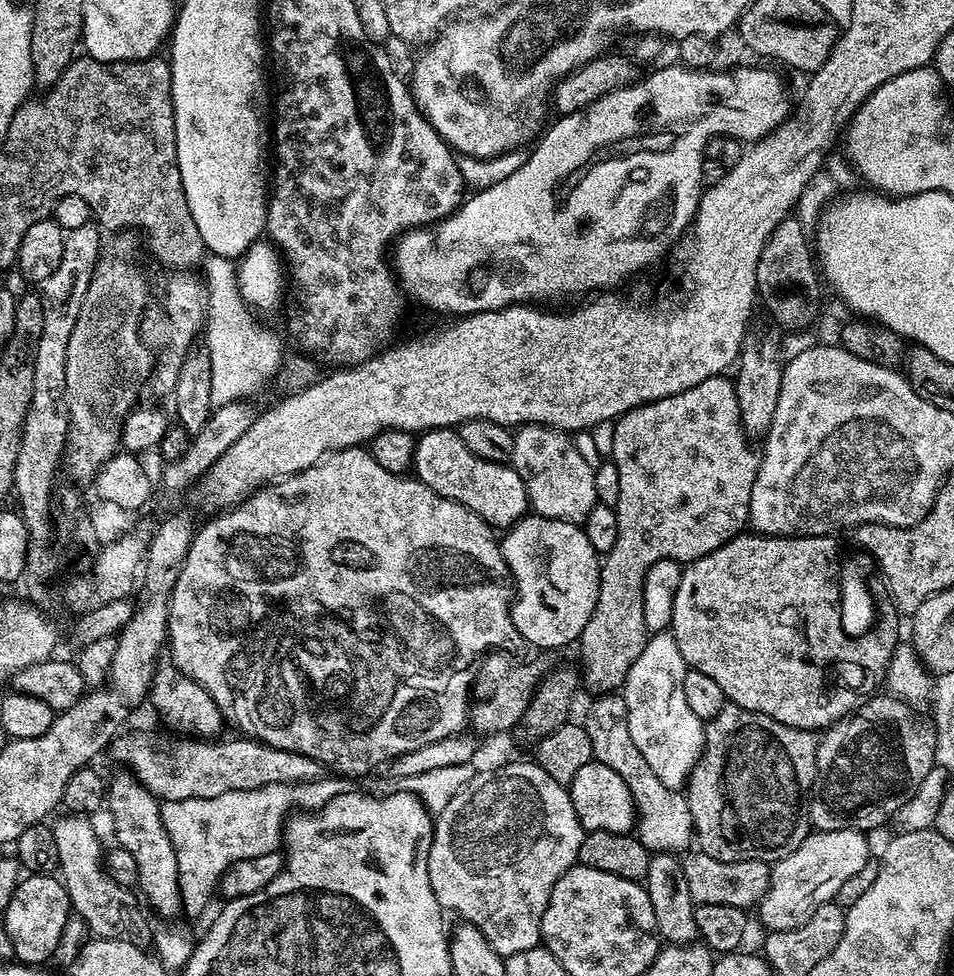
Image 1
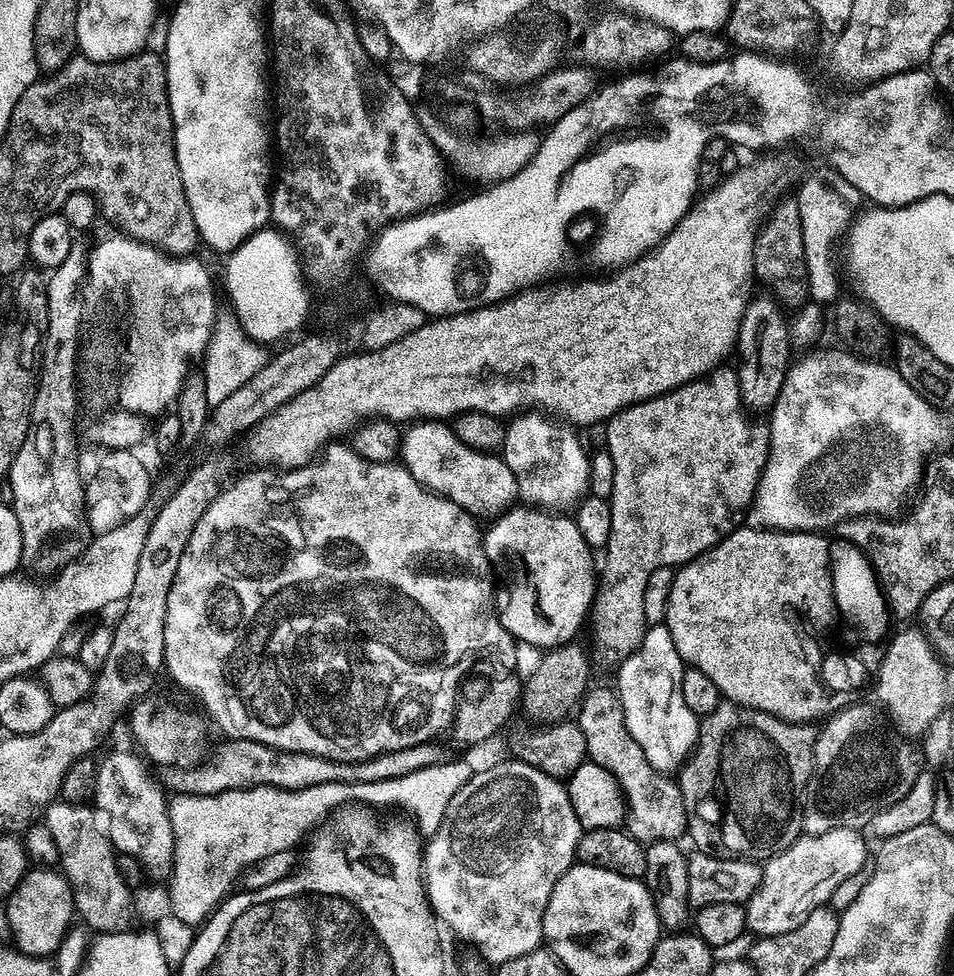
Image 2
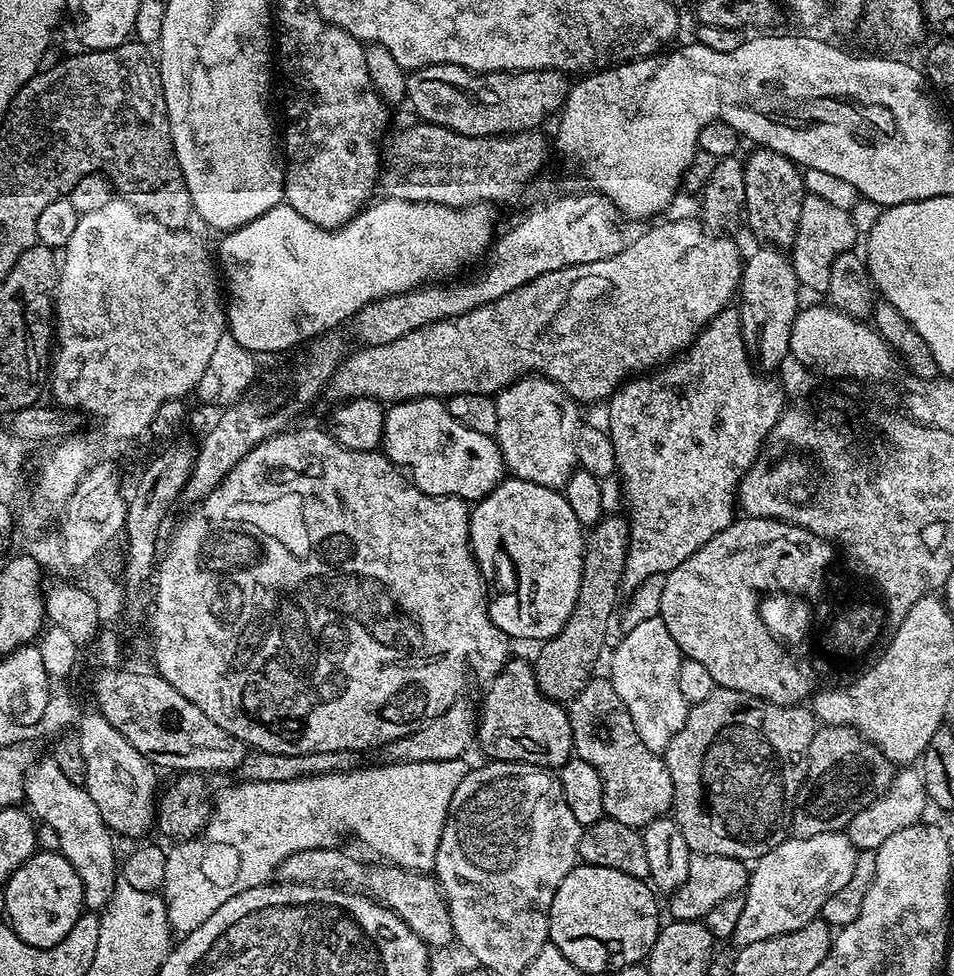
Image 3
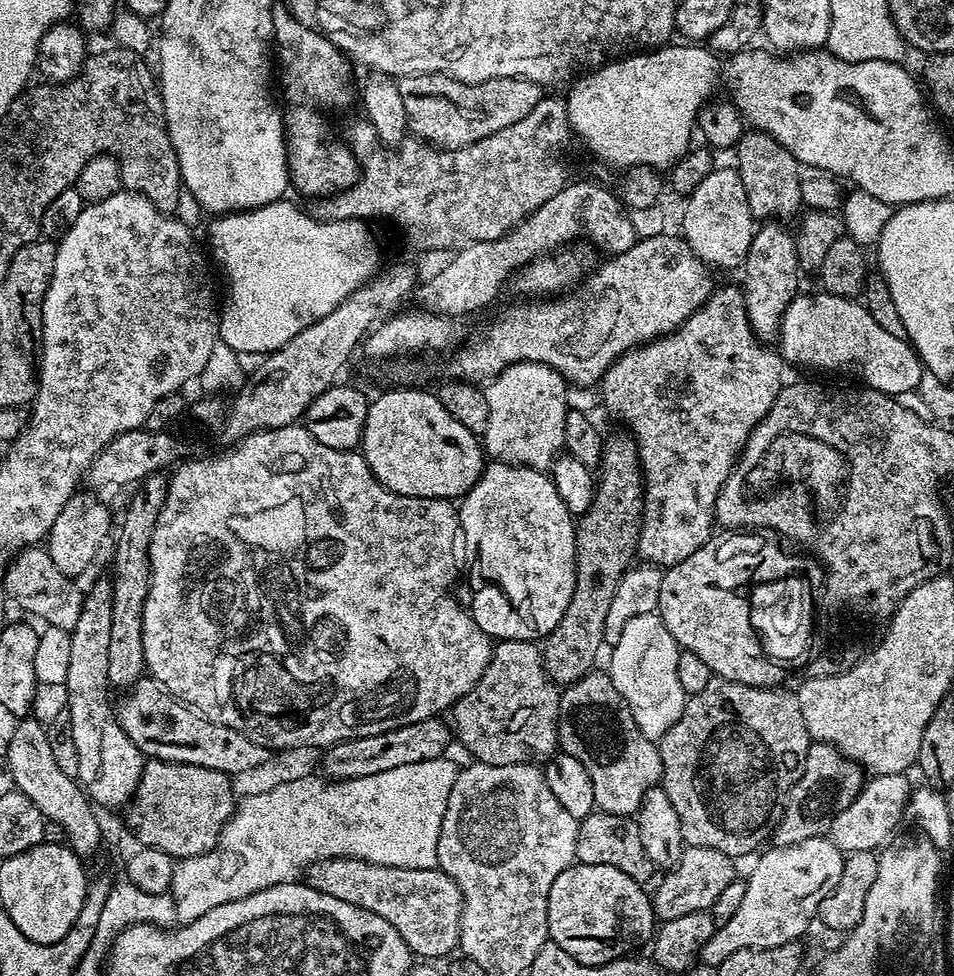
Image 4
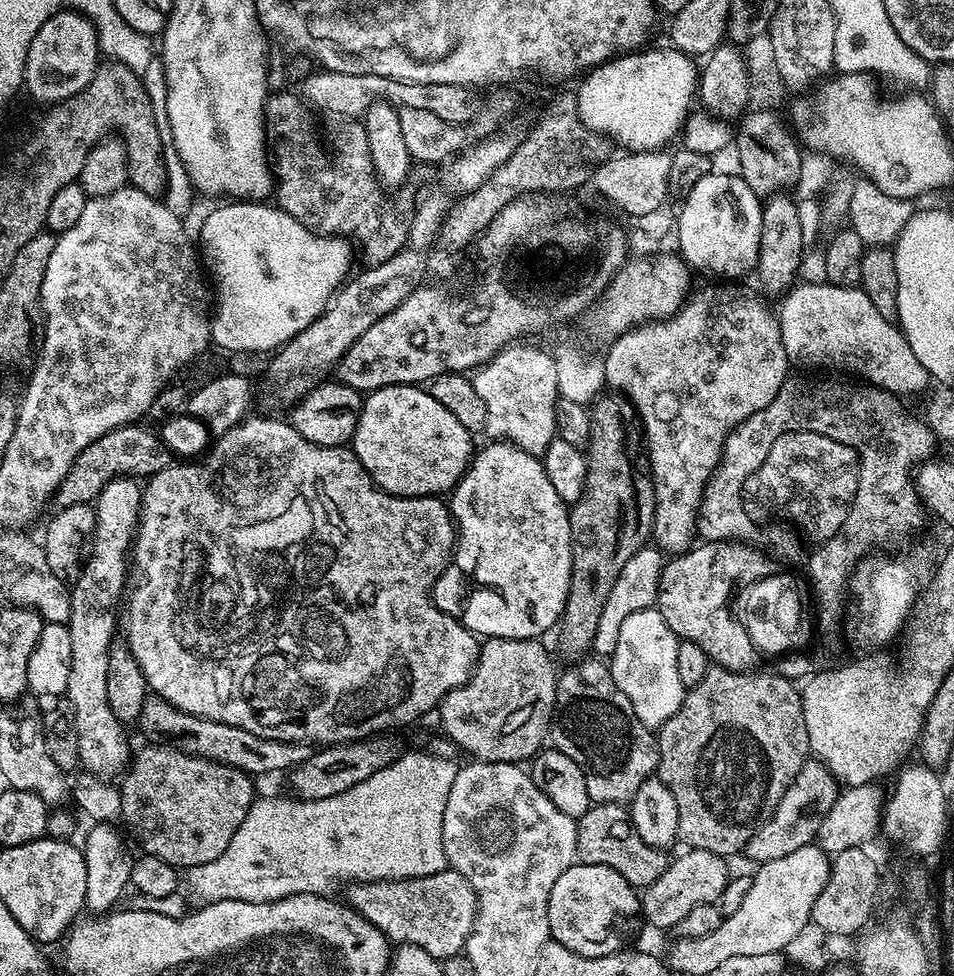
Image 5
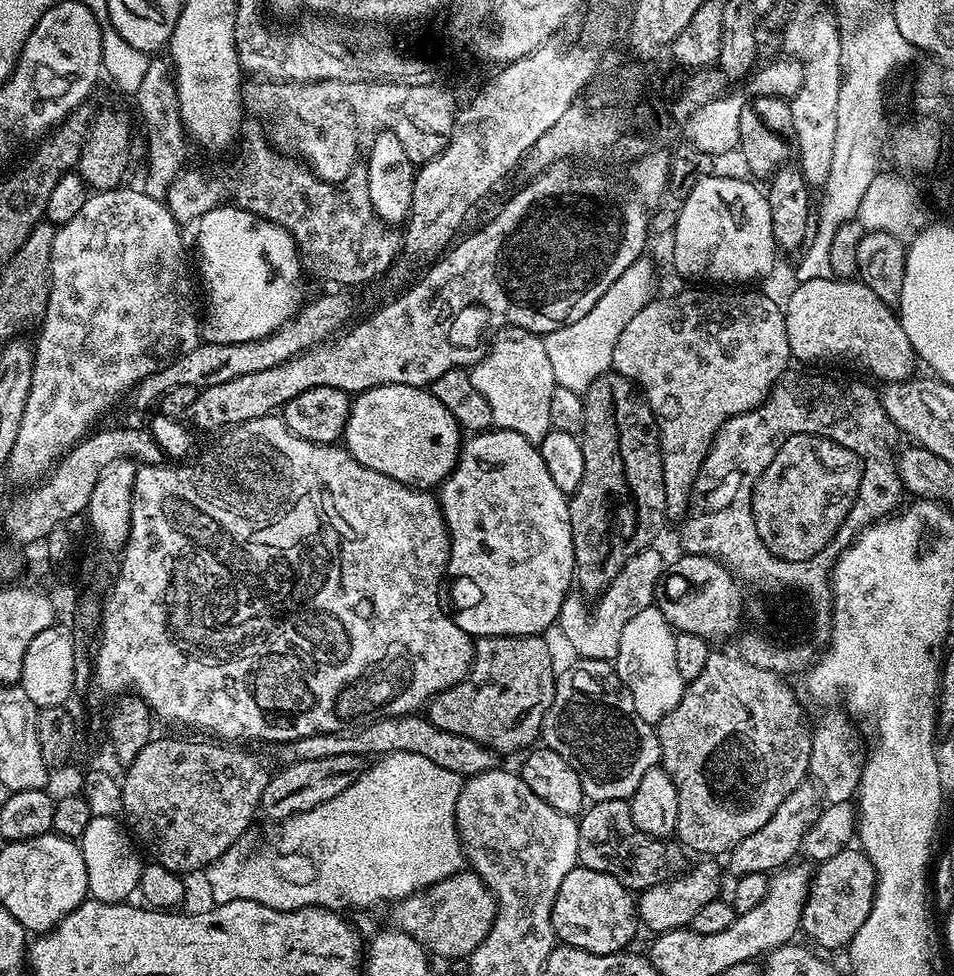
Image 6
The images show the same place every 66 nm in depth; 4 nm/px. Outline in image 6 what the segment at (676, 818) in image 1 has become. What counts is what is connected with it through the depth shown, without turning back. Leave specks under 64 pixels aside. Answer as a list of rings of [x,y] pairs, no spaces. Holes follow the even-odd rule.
[[[580,658],[575,662],[556,677],[554,698],[544,715],[543,747],[562,754],[574,766],[589,801],[629,801],[642,774],[660,764],[656,729],[634,710],[634,698],[609,661]]]

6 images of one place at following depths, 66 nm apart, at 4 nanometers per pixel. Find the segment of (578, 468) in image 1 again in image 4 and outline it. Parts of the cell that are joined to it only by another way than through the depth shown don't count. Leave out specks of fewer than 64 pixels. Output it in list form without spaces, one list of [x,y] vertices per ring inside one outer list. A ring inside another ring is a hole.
[[[522,360],[502,369],[484,388],[490,405],[490,422],[482,433],[485,453],[506,464],[551,469],[564,448],[568,389],[564,377],[546,364]]]

